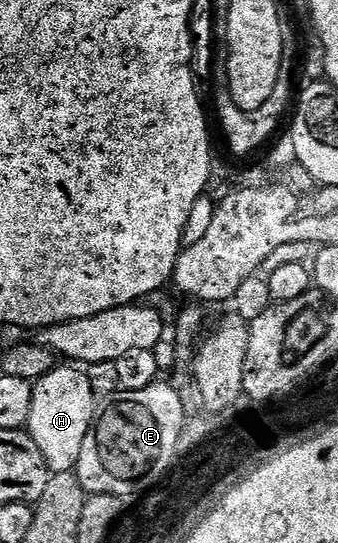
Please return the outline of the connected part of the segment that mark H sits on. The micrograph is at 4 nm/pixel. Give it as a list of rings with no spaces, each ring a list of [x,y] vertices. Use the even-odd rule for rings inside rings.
[[[57,367],[40,381],[34,382],[31,391],[33,403],[25,426],[52,474],[74,470],[81,455],[81,443],[85,443],[85,435],[93,423],[97,408],[97,398],[86,372],[79,367],[67,368],[71,369]]]

